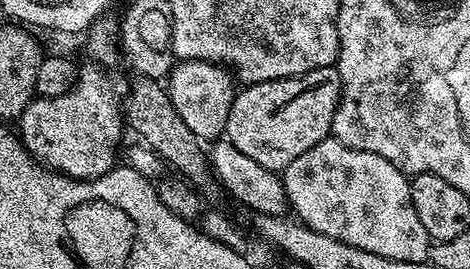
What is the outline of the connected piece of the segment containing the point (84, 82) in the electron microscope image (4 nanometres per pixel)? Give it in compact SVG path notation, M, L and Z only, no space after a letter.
M101 18L92 23L87 29L88 36L88 61L79 65L76 73L76 85L66 94L53 100L34 98L22 110L18 117L18 135L20 143L28 151L37 164L59 172L61 176L69 176L71 180L97 180L107 172L117 167L116 147L120 144L120 135L126 132L124 123L124 97L128 95L129 81L116 67L122 64L120 50L120 34L115 19Z

